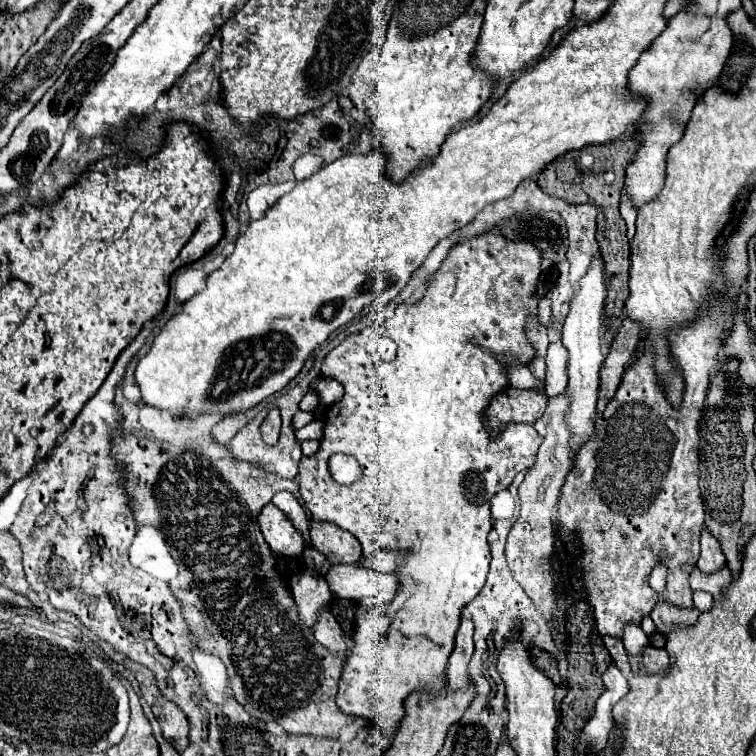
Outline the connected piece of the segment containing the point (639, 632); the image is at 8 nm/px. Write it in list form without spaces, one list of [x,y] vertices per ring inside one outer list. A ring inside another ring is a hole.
[[[628,622],[624,624],[624,630],[622,630],[622,644],[628,652],[632,652],[634,656],[640,656],[640,652],[648,646],[648,636],[644,634],[640,624]]]

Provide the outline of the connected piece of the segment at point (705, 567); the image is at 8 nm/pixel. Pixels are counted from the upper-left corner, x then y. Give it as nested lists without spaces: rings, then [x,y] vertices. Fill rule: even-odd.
[[[702,532],[700,534],[700,558],[698,558],[696,566],[704,574],[712,574],[718,568],[722,568],[724,564],[726,564],[726,558],[724,558],[716,538],[712,538],[712,534],[708,534],[708,532]]]

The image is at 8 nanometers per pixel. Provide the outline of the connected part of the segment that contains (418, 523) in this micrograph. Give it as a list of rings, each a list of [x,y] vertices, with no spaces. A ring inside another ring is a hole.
[[[484,232],[478,234],[476,238],[470,238],[468,242],[460,242],[456,244],[448,256],[442,260],[440,268],[430,276],[428,288],[422,296],[422,300],[414,306],[406,306],[400,304],[394,312],[392,318],[384,320],[380,324],[380,331],[371,332],[371,326],[361,330],[359,333],[348,336],[340,346],[336,346],[322,364],[322,376],[332,378],[336,382],[340,382],[344,386],[344,396],[340,402],[332,404],[328,414],[326,414],[326,426],[324,426],[324,436],[320,440],[320,448],[314,456],[302,456],[300,460],[300,496],[306,504],[306,508],[312,514],[312,520],[318,522],[334,522],[336,526],[348,530],[352,536],[358,538],[358,542],[362,544],[362,556],[374,556],[376,552],[382,550],[398,550],[398,552],[406,552],[402,560],[398,560],[398,566],[394,570],[394,576],[398,578],[398,590],[392,602],[388,604],[372,604],[364,610],[364,614],[360,614],[355,620],[355,631],[353,634],[354,648],[350,652],[350,656],[344,662],[344,670],[342,670],[342,678],[340,678],[340,690],[338,690],[338,698],[336,704],[342,712],[346,714],[354,714],[354,716],[362,716],[366,720],[372,720],[376,724],[382,726],[384,736],[392,736],[392,730],[398,726],[398,722],[404,716],[404,700],[410,692],[420,690],[420,686],[428,688],[430,692],[436,692],[444,686],[444,670],[448,664],[448,656],[454,650],[454,636],[460,624],[460,612],[462,608],[476,598],[476,594],[480,592],[480,586],[484,586],[484,578],[488,574],[488,564],[490,564],[490,546],[488,546],[488,532],[492,528],[490,522],[490,500],[496,492],[508,488],[512,484],[512,478],[534,466],[536,462],[536,454],[538,448],[542,444],[542,436],[534,430],[534,426],[530,424],[506,424],[502,428],[502,432],[498,436],[490,436],[486,422],[484,422],[484,412],[490,404],[490,398],[494,398],[500,390],[504,390],[508,386],[508,378],[504,374],[504,366],[500,364],[500,360],[496,358],[496,354],[508,354],[512,358],[518,360],[518,364],[530,364],[536,358],[536,352],[524,332],[526,322],[530,318],[538,320],[536,310],[538,310],[538,296],[536,296],[536,284],[540,278],[540,264],[542,264],[542,252],[524,240],[508,240],[504,238],[500,232]],[[378,336],[388,336],[396,342],[398,352],[396,358],[392,362],[382,362],[378,360],[378,356],[374,352],[370,352],[370,344],[378,338]],[[332,454],[350,454],[358,460],[362,476],[356,480],[356,484],[338,484],[330,472],[328,472],[328,460]]]

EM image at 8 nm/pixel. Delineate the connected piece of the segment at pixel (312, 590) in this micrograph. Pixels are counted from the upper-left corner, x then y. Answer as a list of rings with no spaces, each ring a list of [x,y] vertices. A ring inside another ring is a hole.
[[[304,572],[300,580],[294,582],[292,590],[294,590],[294,598],[302,620],[312,628],[318,618],[318,610],[328,602],[332,594],[328,588],[328,582],[316,572]]]

